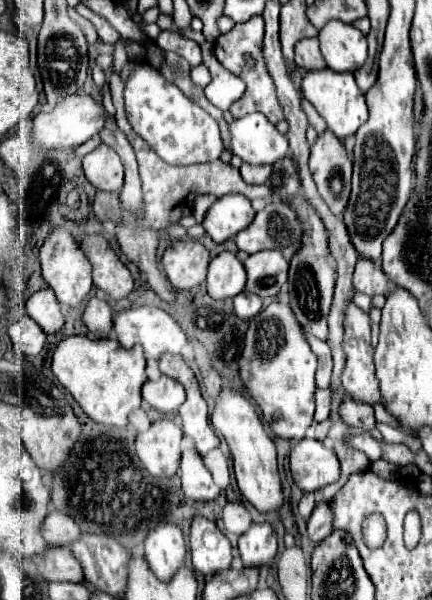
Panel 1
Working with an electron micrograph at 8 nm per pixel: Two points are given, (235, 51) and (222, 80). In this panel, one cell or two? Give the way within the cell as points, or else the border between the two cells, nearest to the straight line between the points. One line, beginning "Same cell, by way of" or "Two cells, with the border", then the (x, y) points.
Two cells, with the border (214, 43), (214, 53), (217, 60), (229, 72), (244, 80), (246, 84), (245, 93), (229, 108), (229, 111)

